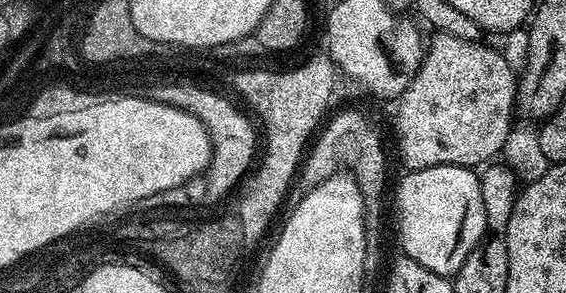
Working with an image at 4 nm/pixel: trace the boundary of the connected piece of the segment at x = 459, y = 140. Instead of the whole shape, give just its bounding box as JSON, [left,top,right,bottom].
[396,33,518,171]

